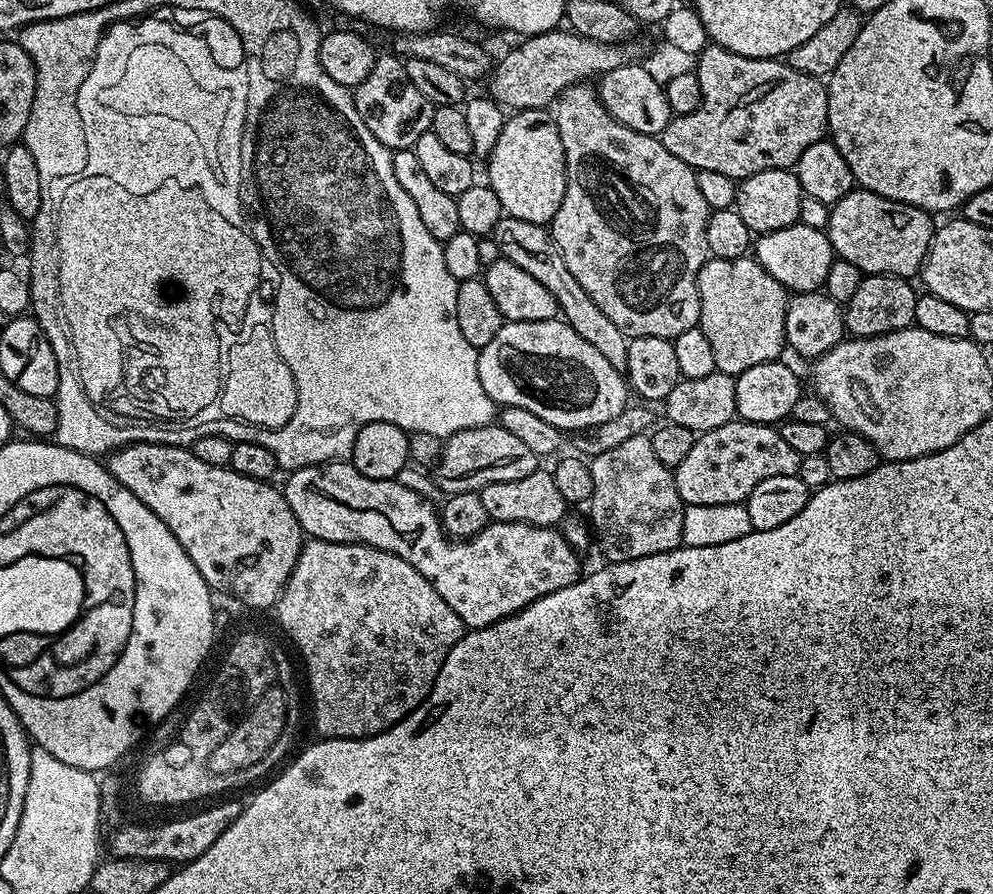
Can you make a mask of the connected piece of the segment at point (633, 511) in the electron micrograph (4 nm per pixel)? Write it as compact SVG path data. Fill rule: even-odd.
M647 435L626 438L622 446L606 450L591 457L590 465L593 474L593 496L586 510L592 515L590 528L594 540L600 543L600 552L607 563L630 562L646 558L652 554L669 552L683 545L682 518L686 507L684 499L678 494L678 486L673 469L662 466L652 449L652 441Z

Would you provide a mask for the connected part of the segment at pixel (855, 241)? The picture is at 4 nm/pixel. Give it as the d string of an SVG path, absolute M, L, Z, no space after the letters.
M853 190L831 205L826 229L833 253L846 262L854 262L865 274L912 278L924 266L932 244L933 217L909 204L887 200L872 192Z

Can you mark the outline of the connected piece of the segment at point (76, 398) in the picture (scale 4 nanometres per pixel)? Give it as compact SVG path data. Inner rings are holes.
M62 370L59 374L59 390L54 397L56 409L58 410L58 426L54 442L62 445L64 448L72 449L75 452L82 453L90 458L100 458L111 455L129 444L140 443L144 436L148 436L148 444L163 444L164 432L167 432L169 425L134 422L131 428L118 426L102 415L98 414L99 410L89 399L87 399L83 390L81 390L77 381L77 373L70 370Z

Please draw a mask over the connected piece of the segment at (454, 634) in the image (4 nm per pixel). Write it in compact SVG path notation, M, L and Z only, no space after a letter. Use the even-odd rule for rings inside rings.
M309 539L300 549L300 557L288 579L288 585L280 593L279 600L274 605L276 620L280 628L292 639L294 647L300 651L304 659L304 668L308 671L308 688L312 691L312 700L316 705L312 708L312 716L316 719L316 728L321 737L329 740L361 740L364 736L376 736L379 732L387 732L400 720L405 720L421 702L432 693L436 679L455 645L463 638L466 625L460 615L453 610L438 594L431 581L421 574L410 562L386 550L378 550L365 544L339 544L325 540Z

